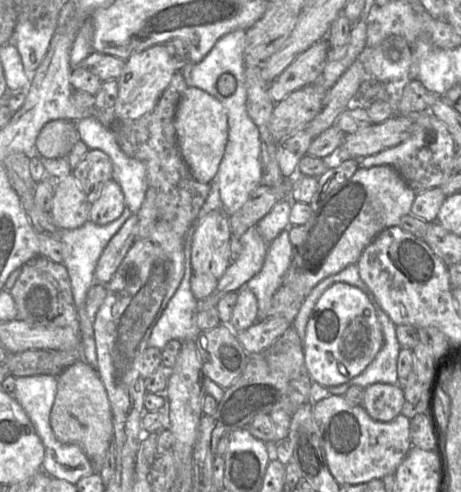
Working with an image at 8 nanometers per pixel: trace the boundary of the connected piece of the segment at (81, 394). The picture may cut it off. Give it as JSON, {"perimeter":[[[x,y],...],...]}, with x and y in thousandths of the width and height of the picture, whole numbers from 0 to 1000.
{"perimeter":[[[184,734],[161,738],[124,764],[124,799],[108,860],[121,892],[174,907],[215,959],[247,888],[243,837],[223,776],[210,754]]]}

